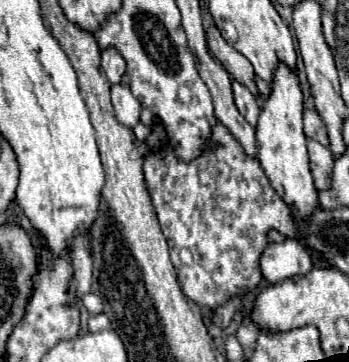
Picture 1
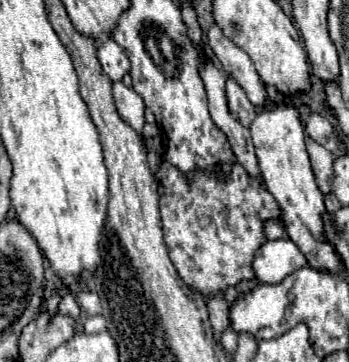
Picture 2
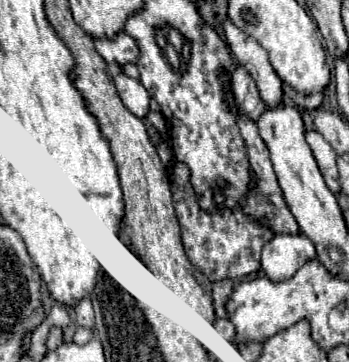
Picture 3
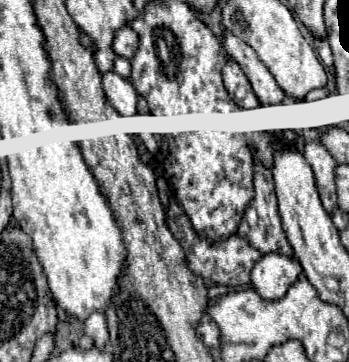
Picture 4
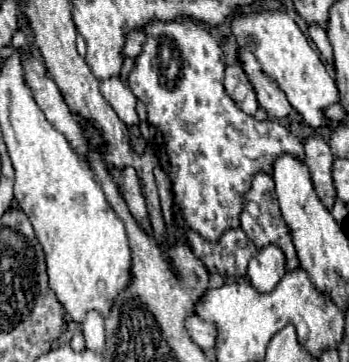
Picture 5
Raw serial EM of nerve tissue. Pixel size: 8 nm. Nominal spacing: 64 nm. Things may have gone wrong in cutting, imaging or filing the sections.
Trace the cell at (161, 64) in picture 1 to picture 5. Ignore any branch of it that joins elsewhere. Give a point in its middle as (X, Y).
(209, 149)

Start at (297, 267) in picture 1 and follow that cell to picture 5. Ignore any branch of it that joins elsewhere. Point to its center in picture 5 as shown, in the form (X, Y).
(267, 269)

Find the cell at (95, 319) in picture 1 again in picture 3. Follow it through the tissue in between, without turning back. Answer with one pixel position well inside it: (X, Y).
(83, 335)

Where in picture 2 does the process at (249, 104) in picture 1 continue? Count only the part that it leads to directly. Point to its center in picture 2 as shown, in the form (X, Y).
(237, 100)

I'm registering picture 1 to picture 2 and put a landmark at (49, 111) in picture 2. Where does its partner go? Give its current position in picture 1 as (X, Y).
(52, 113)

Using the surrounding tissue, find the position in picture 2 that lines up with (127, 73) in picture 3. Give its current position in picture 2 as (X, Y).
(122, 81)

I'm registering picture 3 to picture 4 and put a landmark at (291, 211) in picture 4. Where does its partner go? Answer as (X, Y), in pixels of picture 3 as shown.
(298, 196)

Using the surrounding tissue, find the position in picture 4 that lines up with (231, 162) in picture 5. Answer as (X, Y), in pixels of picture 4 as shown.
(236, 173)

